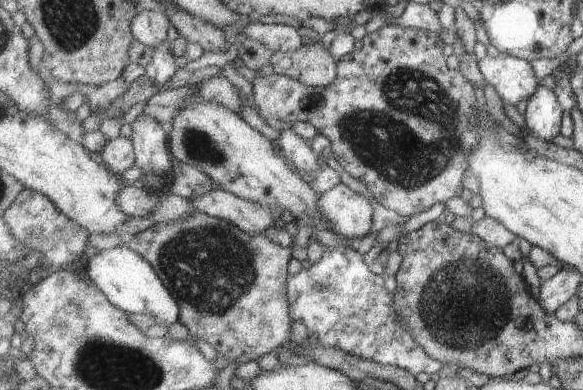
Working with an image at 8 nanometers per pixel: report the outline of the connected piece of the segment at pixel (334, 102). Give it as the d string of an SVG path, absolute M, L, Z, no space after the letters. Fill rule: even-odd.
M385 25L380 30L371 34L366 34L362 38L363 46L359 50L353 50L344 58L338 61L337 79L327 87L315 87L298 82L297 79L290 78L286 75L274 73L271 76L261 76L257 74L251 81L253 99L256 109L260 113L260 117L277 131L292 127L299 122L309 122L319 130L321 135L329 138L334 151L335 160L341 162L341 167L352 178L361 181L369 189L369 192L380 205L387 209L392 209L402 216L413 216L421 214L433 208L435 204L445 203L453 197L460 197L463 194L463 186L461 180L468 174L468 161L466 160L466 152L476 145L479 140L478 135L472 130L470 120L475 116L477 103L475 99L475 88L473 84L463 75L459 69L451 70L447 66L447 58L443 54L444 42L439 38L439 34L435 32L425 32L413 28L404 28L398 25Z

